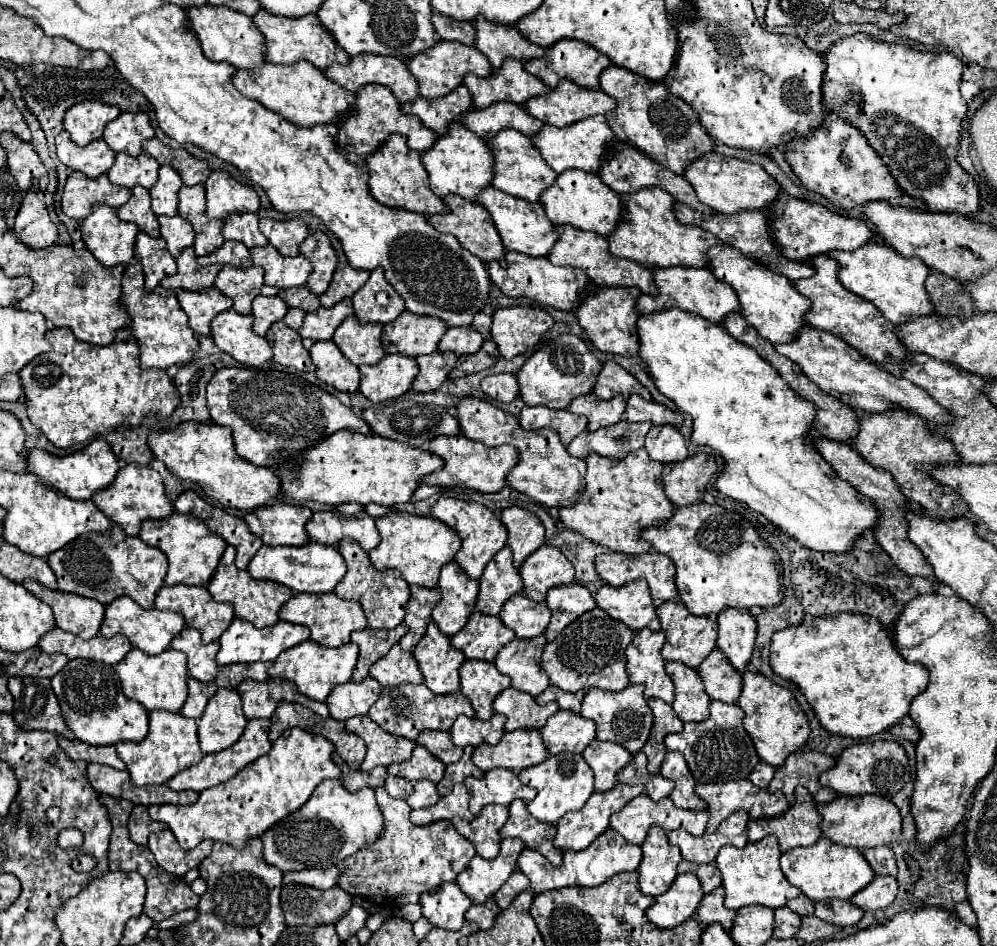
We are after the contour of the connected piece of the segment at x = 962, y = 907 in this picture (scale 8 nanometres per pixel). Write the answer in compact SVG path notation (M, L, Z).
M959 903L959 905L955 907L955 913L959 913L959 919L961 919L963 923L967 923L967 925L971 925L971 927L977 927L977 917L975 917L973 909L971 909L967 903Z

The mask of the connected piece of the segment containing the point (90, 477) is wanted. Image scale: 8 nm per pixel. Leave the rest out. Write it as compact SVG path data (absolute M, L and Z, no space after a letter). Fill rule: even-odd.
M93 439L85 449L77 451L73 455L65 455L65 457L57 457L57 455L51 455L47 451L33 449L29 453L27 461L29 461L31 473L35 473L47 485L59 489L61 493L65 493L71 499L91 499L97 491L111 485L117 471L119 471L117 457L113 455L113 451L105 439Z

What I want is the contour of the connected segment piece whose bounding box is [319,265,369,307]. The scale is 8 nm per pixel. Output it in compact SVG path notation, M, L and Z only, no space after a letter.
M341 265L335 269L329 289L319 297L323 307L333 307L335 303L343 301L345 297L353 297L355 291L359 291L369 277L369 271L353 269L351 265Z

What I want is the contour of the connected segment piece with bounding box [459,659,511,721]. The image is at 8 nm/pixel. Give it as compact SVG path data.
M467 659L461 667L461 693L471 701L475 717L481 721L491 719L493 699L497 693L511 685L509 677L499 673L497 667L489 661L471 661Z

